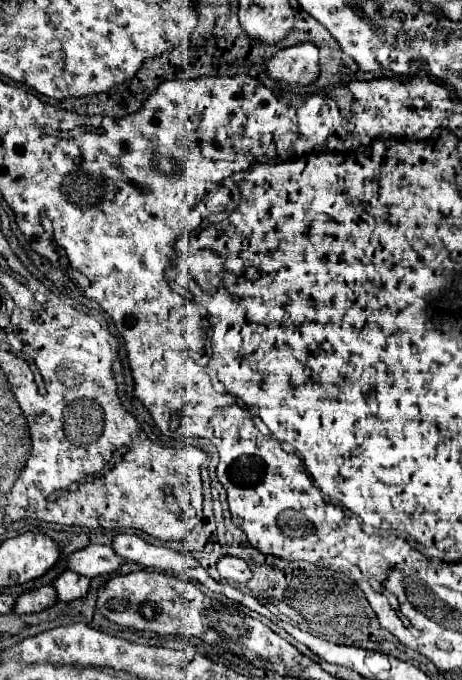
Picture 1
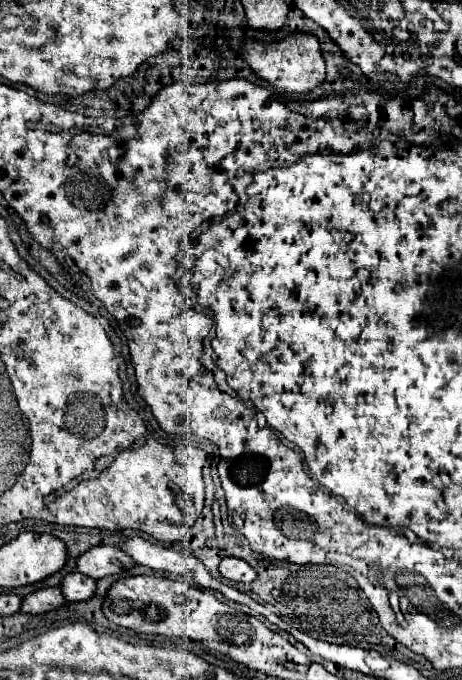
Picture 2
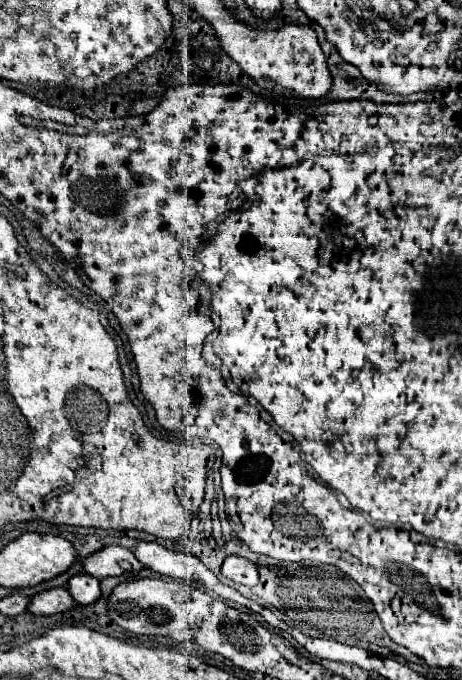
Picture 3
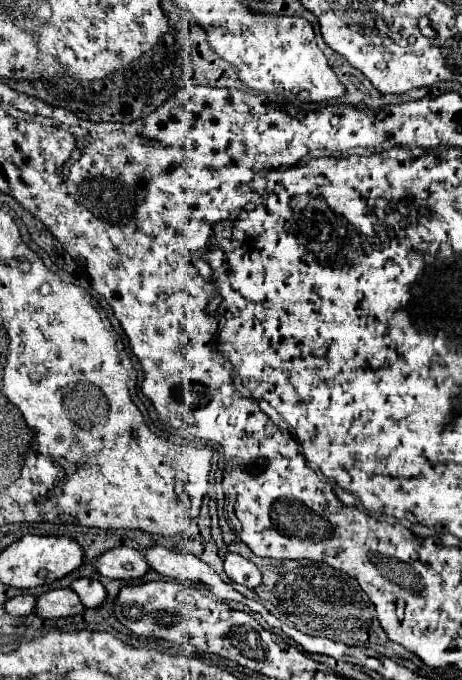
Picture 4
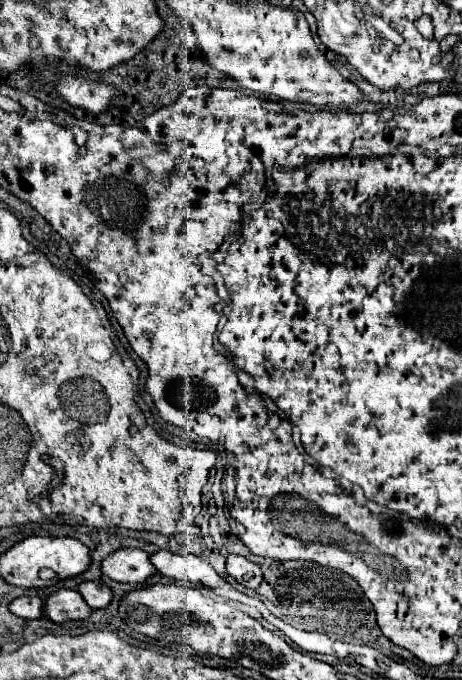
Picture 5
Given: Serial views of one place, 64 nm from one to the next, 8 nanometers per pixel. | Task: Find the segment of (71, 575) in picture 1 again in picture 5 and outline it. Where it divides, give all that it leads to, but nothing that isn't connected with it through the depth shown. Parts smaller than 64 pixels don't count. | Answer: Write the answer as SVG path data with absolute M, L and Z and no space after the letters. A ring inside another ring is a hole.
M82 582L78 586L78 592L80 596L84 598L84 602L92 608L92 610L98 610L98 608L104 608L110 604L112 600L112 592L106 584L102 582Z

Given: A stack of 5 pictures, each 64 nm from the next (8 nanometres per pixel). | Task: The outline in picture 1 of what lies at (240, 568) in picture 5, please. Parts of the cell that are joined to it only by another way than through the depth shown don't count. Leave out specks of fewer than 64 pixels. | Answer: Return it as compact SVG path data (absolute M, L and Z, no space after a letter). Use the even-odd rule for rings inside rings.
M224 556L218 560L218 572L222 578L232 580L236 584L246 584L252 578L252 572L248 568L248 564L242 558L236 556Z

